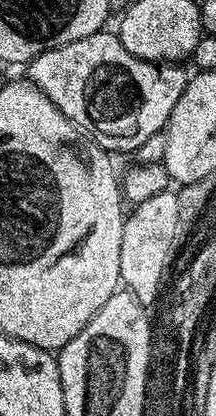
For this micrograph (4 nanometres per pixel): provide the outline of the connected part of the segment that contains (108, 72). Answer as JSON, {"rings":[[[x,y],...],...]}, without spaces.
{"rings":[[[104,30],[89,34],[89,38],[77,38],[77,42],[69,42],[60,48],[45,50],[26,65],[25,76],[100,148],[111,154],[134,154],[153,134],[166,129],[173,106],[177,106],[177,98],[181,98],[189,79],[189,72],[181,67],[178,63],[155,63],[134,57],[125,50],[114,31]]]}

